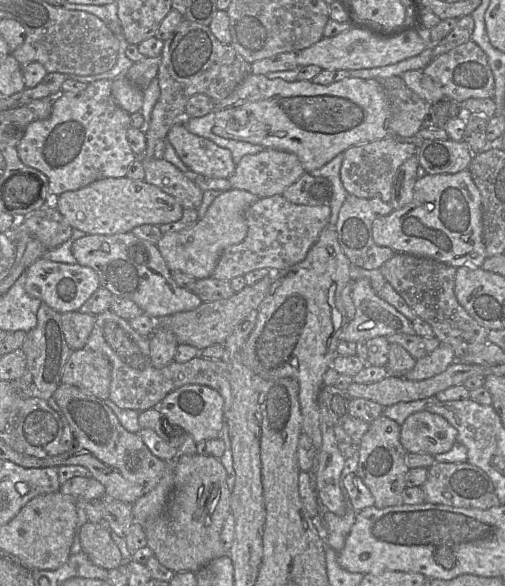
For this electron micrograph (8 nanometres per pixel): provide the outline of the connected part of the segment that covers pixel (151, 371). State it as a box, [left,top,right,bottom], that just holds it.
[84,310,232,422]

